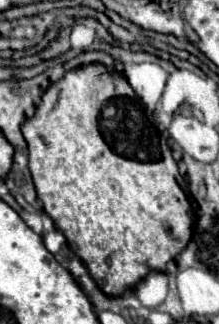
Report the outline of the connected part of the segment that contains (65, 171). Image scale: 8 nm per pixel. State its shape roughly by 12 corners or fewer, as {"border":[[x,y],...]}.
{"border":[[121,73],[23,123],[45,213],[105,295],[191,241],[177,161]]}

